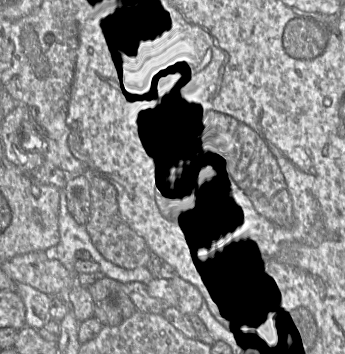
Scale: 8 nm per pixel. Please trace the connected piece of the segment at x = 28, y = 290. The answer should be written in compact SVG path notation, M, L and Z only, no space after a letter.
M16 283L16 292L21 297L26 308L26 325L36 330L52 320L50 315L51 296L31 285Z

